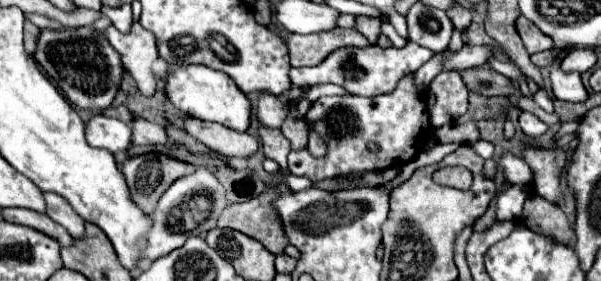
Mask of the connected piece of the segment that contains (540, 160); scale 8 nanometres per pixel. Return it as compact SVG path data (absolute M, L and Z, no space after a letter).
M526 148L522 152L522 158L526 160L534 176L530 184L530 192L560 206L564 200L564 194L560 190L560 174L568 164L566 150L564 148L552 148L552 150Z

